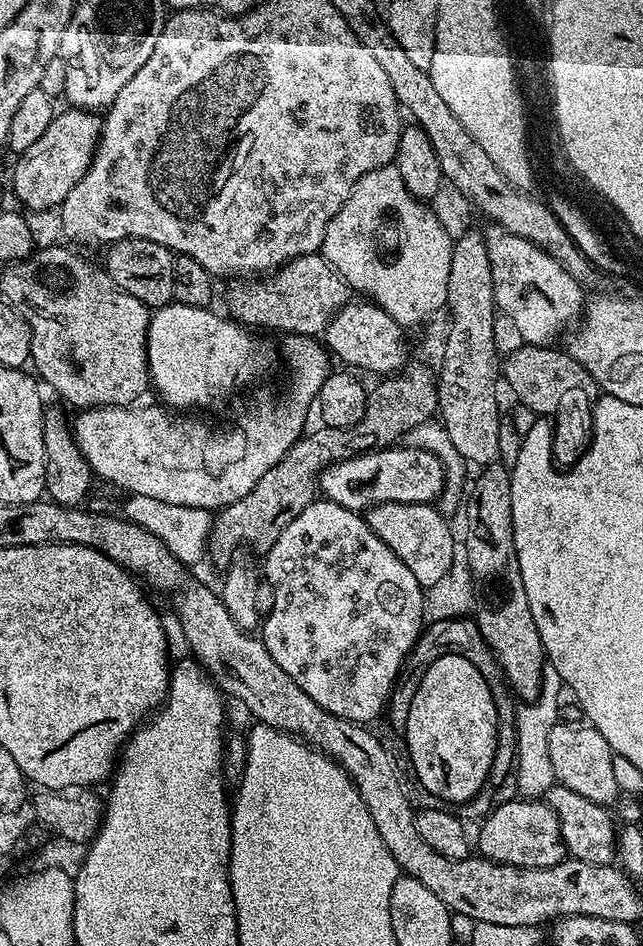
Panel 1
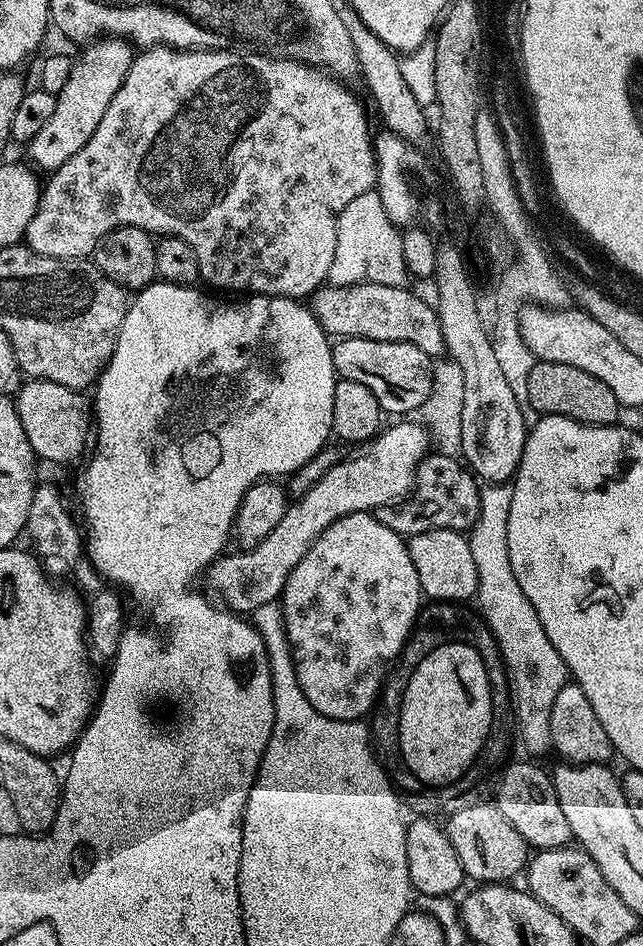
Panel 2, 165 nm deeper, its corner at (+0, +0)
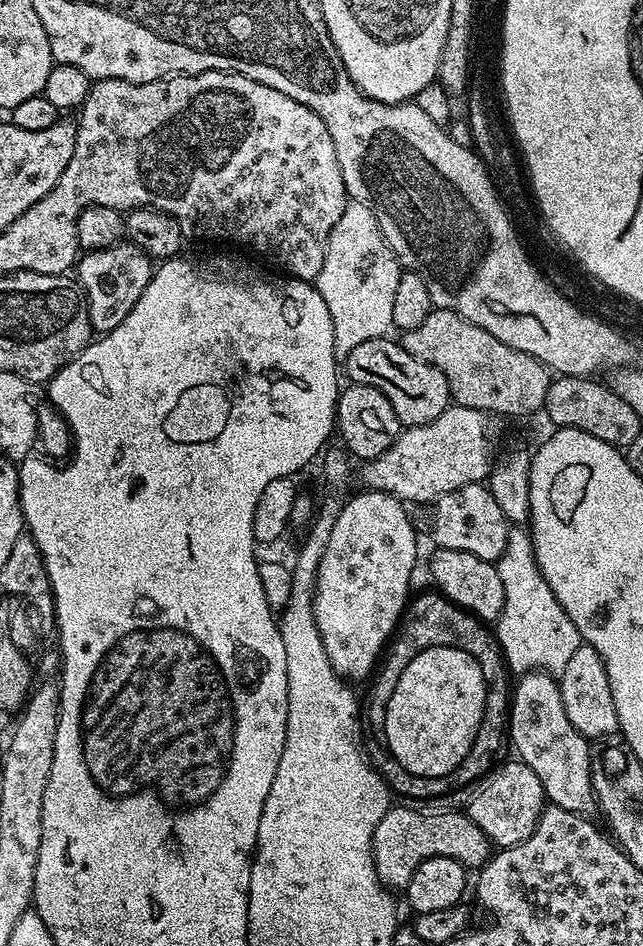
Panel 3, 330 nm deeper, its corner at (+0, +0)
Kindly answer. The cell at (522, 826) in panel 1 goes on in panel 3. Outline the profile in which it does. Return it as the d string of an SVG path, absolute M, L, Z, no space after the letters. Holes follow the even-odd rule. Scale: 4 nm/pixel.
M392 806L378 822L372 839L372 861L376 876L389 890L407 889L414 870L426 862L426 858L454 858L465 869L479 870L493 852L492 841L482 834L482 830L478 830L478 826L474 826L472 819L463 811L415 812L412 808Z

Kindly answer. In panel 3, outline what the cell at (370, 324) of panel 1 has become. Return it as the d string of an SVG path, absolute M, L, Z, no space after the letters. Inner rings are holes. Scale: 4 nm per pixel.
M389 338L362 342L362 346L354 346L346 357L348 363L348 380L362 386L374 386L374 390L382 390L386 398L390 398L390 406L398 414L401 425L425 424L434 422L442 410L450 403L446 378L434 366L414 358L414 354L406 354L403 343L396 344Z

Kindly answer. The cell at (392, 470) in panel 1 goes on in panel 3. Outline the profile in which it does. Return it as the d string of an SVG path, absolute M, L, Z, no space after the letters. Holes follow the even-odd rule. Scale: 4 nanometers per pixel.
M483 483L450 490L450 494L442 494L427 507L420 506L415 511L411 513L411 518L417 533L424 535L425 532L436 548L466 550L466 554L474 554L474 558L493 562L502 550L506 550L510 525L498 502L494 502L494 494Z

